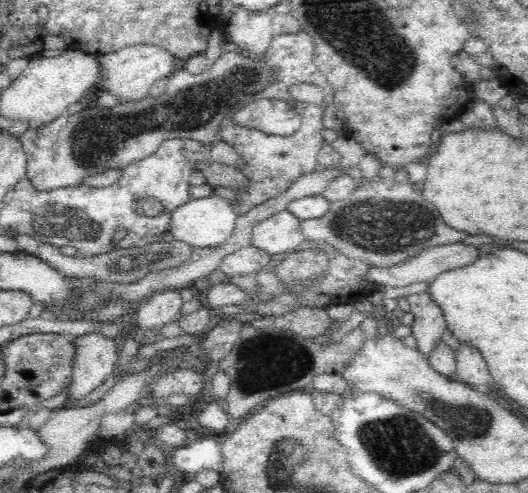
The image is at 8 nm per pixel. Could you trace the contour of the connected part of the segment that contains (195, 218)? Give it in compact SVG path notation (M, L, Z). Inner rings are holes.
M218 195L205 198L191 198L186 204L175 208L171 214L170 232L174 239L194 248L218 248L234 234L237 214L231 202Z

